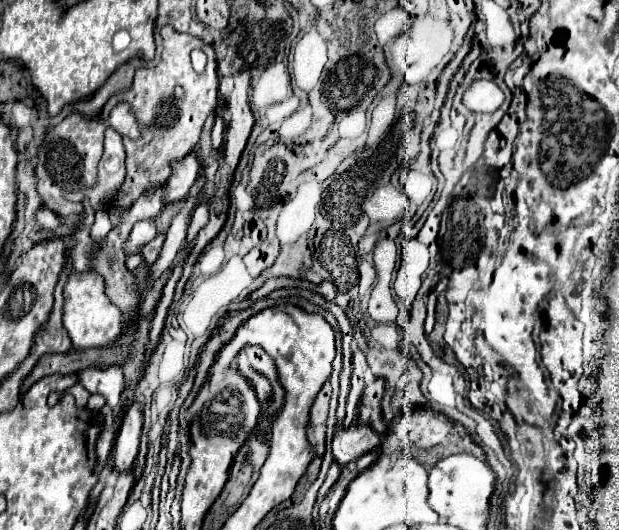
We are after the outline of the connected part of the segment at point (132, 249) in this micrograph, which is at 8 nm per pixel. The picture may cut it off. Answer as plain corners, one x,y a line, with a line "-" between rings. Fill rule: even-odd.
141,220
131,228
131,236
125,242
125,254
137,254
139,248
149,244
157,236
155,226
151,220

